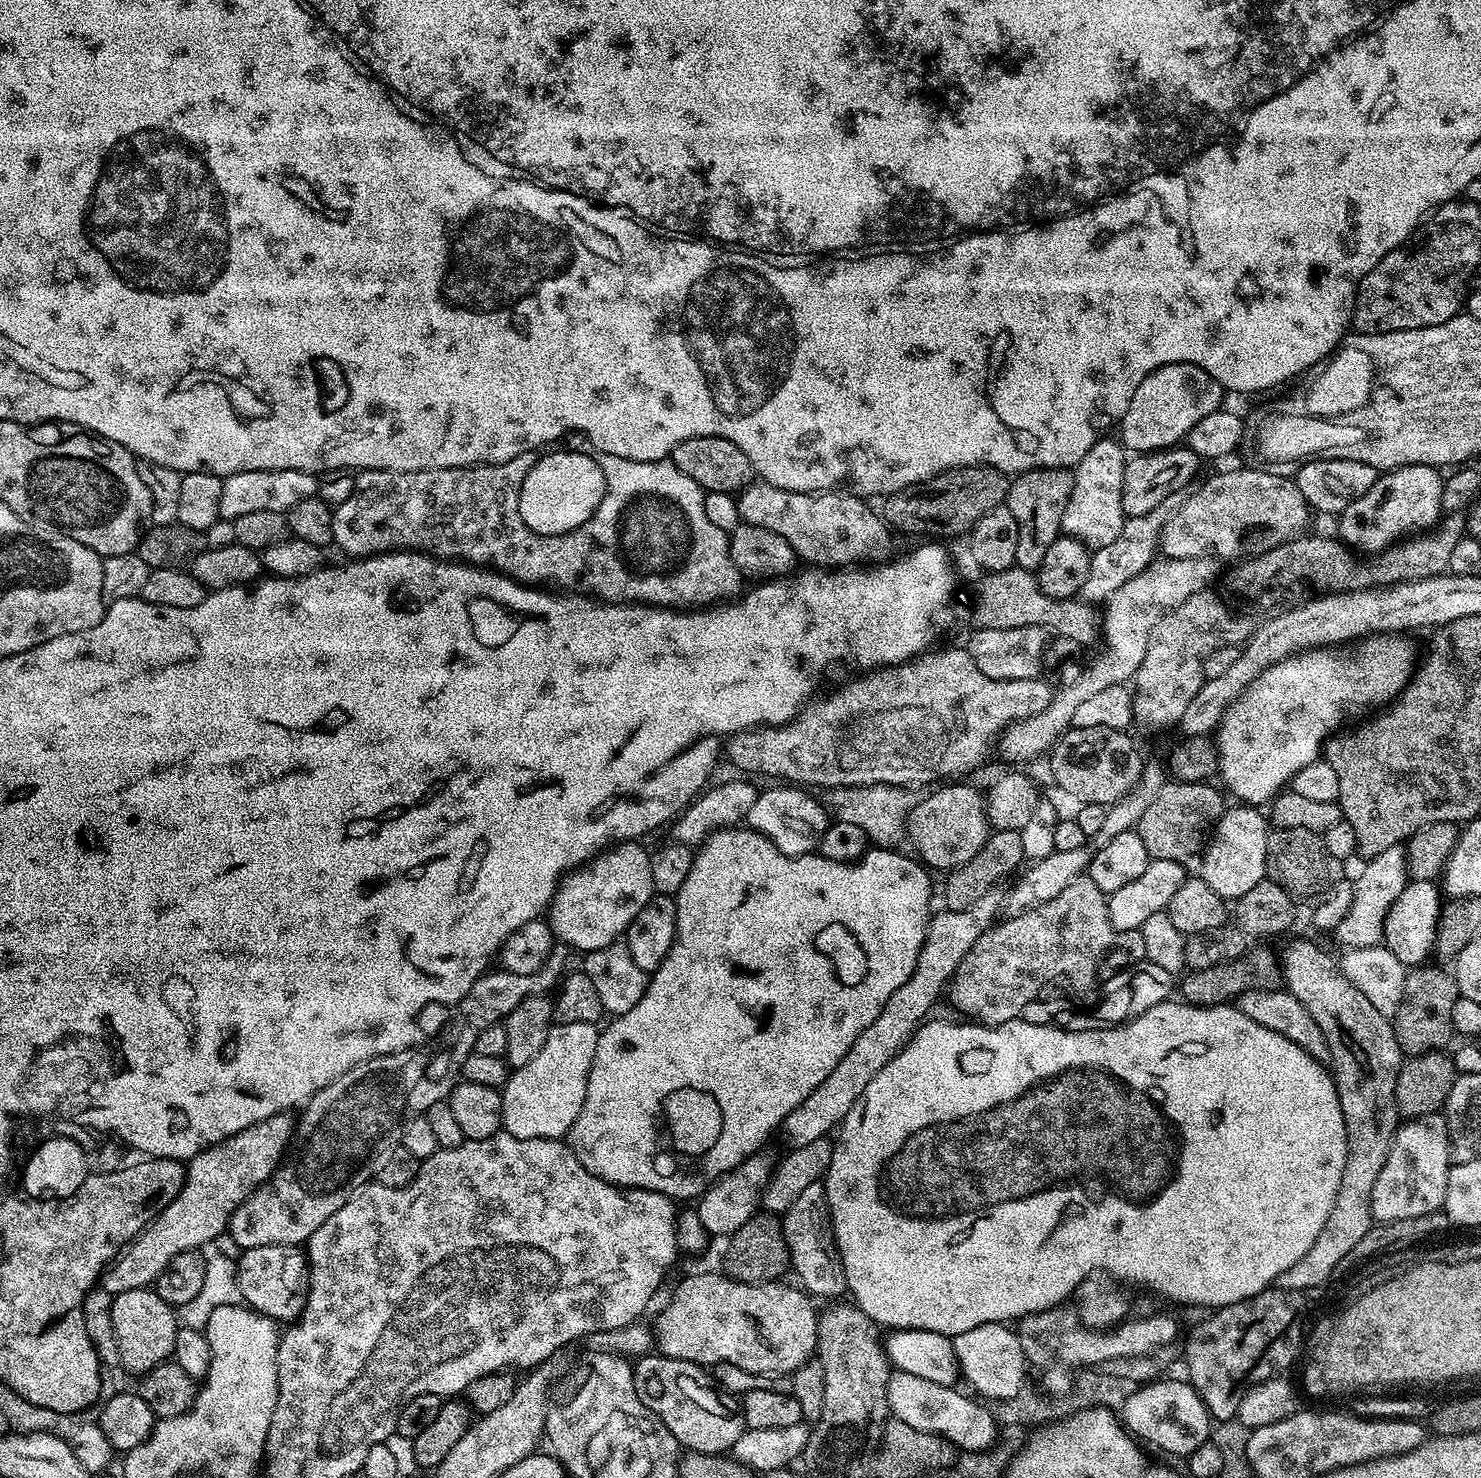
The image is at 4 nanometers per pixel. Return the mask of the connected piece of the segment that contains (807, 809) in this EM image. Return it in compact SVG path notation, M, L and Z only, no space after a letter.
M772 786L757 795L754 806L750 806L746 817L747 827L753 832L760 832L782 854L787 856L807 856L817 847L821 832L828 827L830 816L824 813L824 808L815 800L815 795L809 794L800 786Z

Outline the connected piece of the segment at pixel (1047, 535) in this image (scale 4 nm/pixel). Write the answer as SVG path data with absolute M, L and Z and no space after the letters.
M1035 468L1019 473L1009 483L1006 501L1010 514L1018 521L1018 554L1015 567L1035 570L1050 542L1062 535L1062 514L1066 514L1066 502L1070 502L1070 490L1074 490L1074 472L1071 468Z

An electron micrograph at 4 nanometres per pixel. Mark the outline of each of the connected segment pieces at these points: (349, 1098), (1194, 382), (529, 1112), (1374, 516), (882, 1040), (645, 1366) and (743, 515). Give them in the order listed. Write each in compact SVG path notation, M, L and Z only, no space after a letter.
M553 947L546 963L534 974L514 974L503 970L485 972L476 979L474 986L470 986L466 998L462 998L455 1005L453 1012L456 1013L453 1014L448 1029L433 1044L428 1044L425 1048L413 1046L402 1052L370 1058L342 1074L342 1078L338 1078L321 1092L315 1092L311 1100L303 1105L299 1113L300 1120L298 1116L295 1121L290 1154L285 1155L275 1174L252 1191L230 1218L226 1232L229 1237L232 1235L237 1249L275 1244L307 1245L314 1230L318 1230L318 1226L322 1226L322 1222L326 1222L326 1218L330 1218L334 1210L341 1208L353 1194L359 1192L379 1173L384 1161L400 1144L400 1136L409 1120L427 1113L430 1106L447 1101L454 1083L453 1077L448 1075L455 1073L465 1058L472 1055L478 1034L503 1022L510 1010L514 1010L526 998L551 993L559 985L569 967L567 954L569 955L563 947Z
M1163 364L1134 390L1126 414L1118 421L1118 439L1132 454L1158 452L1179 445L1201 418L1221 407L1223 396L1225 389L1206 370L1193 364Z
M570 1022L549 1027L542 1050L538 1050L526 1066L515 1069L504 1083L500 1093L503 1131L523 1140L567 1137L586 1102L586 1082L590 1078L590 1066L594 1062L594 1050L598 1050L599 1037L596 1024Z
M1425 464L1381 471L1374 486L1370 486L1362 498L1358 498L1358 502L1350 502L1350 506L1339 513L1339 539L1357 553L1379 554L1413 534L1431 529L1442 516L1440 503L1444 481L1441 469Z
M993 890L978 898L978 902L974 902L974 906L970 906L965 912L940 910L937 916L935 913L929 919L922 950L914 966L914 974L906 978L906 982L902 982L902 986L898 986L894 994L890 994L890 1002L882 1006L882 1014L878 1014L878 1018L874 1018L874 1022L866 1026L866 1030L862 1030L858 1038L854 1038L854 1046L850 1046L842 1062L838 1062L838 1066L834 1066L834 1070L826 1074L826 1082L814 1089L810 1098L806 1098L806 1102L798 1105L784 1119L782 1133L784 1132L792 1148L810 1146L810 1142L825 1139L831 1128L832 1131L839 1129L846 1114L850 1114L854 1102L858 1102L862 1090L866 1090L866 1086L874 1082L874 1074L878 1074L878 1070L882 1070L882 1066L886 1066L890 1058L899 1054L908 1045L909 1038L916 1033L917 1028L929 1019L928 1011L947 989L962 958L966 958L970 946L978 942L986 928L993 926L997 919L995 916L999 914L1000 908L1002 912L1005 900L1003 891Z
M645 1354L635 1361L634 1386L649 1413L665 1424L681 1449L711 1456L727 1453L740 1437L741 1417L732 1416L731 1410L720 1401L721 1393L715 1387L707 1388L698 1377L691 1376L691 1372L694 1372L693 1365L684 1360Z
M753 482L739 493L736 509L743 523L762 526L778 534L778 538L786 538L801 561L829 570L843 570L865 562L884 562L893 555L889 525L868 504L871 503L867 499L843 490L795 492Z

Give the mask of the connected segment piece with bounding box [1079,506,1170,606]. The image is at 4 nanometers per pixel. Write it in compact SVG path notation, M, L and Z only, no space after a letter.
M1161 506L1150 510L1150 514L1130 516L1125 519L1122 534L1110 542L1110 546L1102 546L1092 552L1090 574L1086 574L1086 582L1082 582L1079 599L1088 601L1093 606L1103 605L1104 601L1122 586L1122 582L1130 582L1134 574L1142 574L1146 566L1157 559L1160 531L1170 515L1169 509Z

